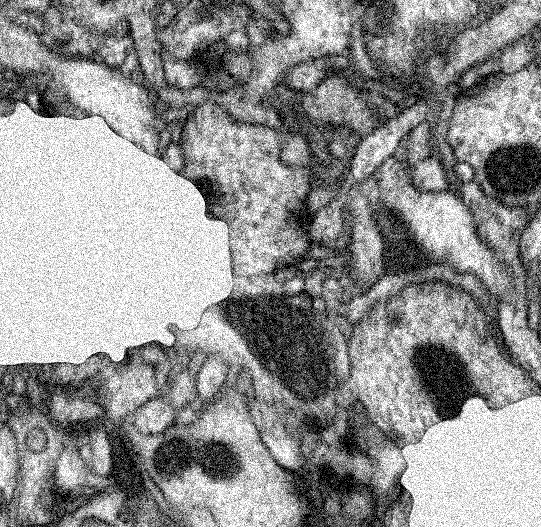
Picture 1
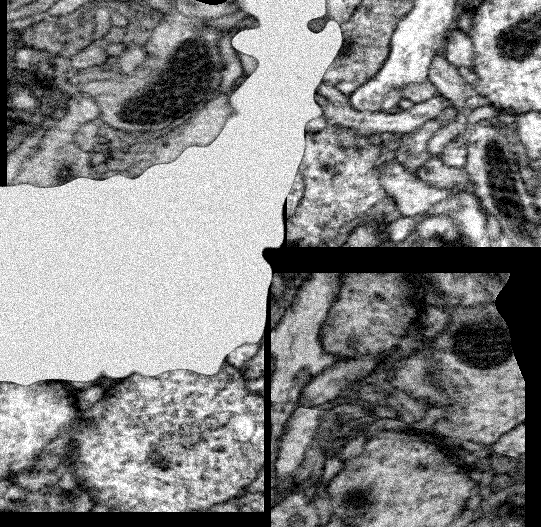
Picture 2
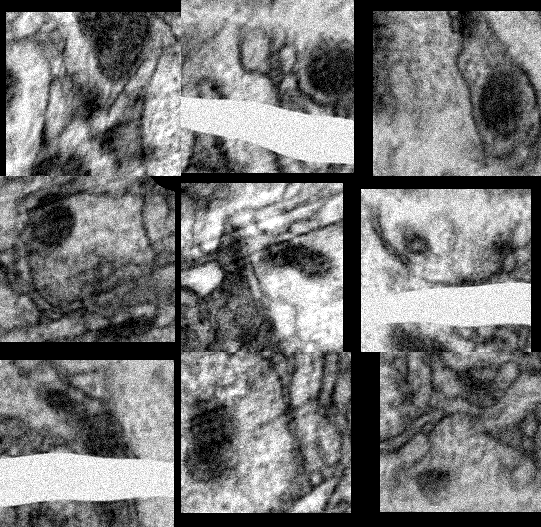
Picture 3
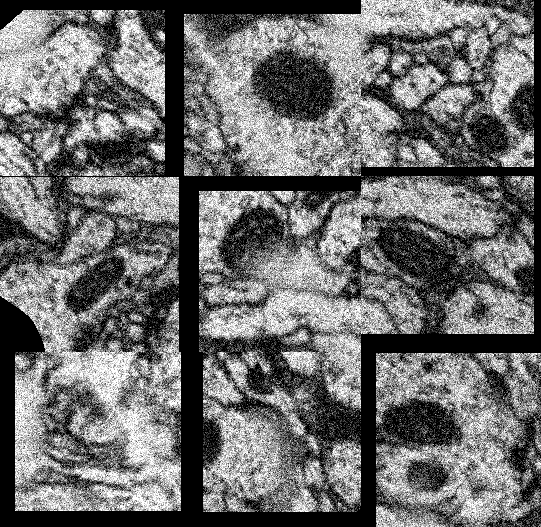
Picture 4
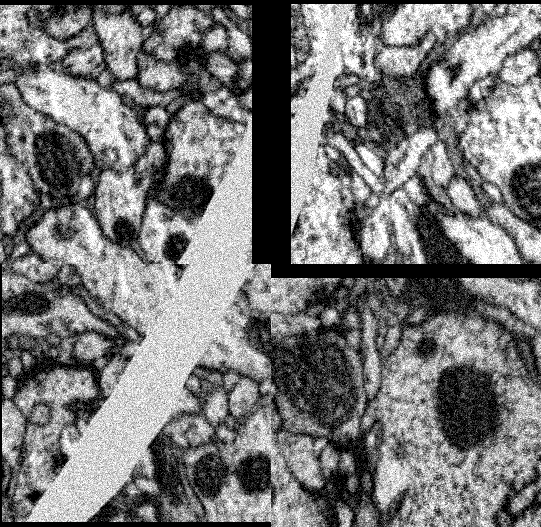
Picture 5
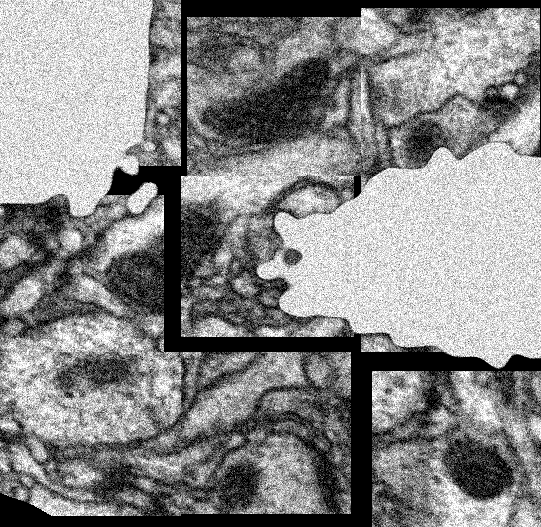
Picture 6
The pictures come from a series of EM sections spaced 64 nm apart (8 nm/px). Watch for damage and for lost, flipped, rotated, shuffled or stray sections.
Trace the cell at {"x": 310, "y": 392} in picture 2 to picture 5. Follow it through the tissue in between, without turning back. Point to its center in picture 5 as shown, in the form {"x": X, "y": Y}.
{"x": 461, "y": 194}

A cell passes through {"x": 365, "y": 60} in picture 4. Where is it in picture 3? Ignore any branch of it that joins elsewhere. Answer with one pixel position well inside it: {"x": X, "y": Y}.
{"x": 63, "y": 505}

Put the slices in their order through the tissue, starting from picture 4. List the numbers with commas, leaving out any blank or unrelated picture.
4, 5, 1, 3, 6, 2

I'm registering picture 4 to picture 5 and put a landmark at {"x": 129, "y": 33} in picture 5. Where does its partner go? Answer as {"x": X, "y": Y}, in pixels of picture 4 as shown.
{"x": 30, "y": 166}

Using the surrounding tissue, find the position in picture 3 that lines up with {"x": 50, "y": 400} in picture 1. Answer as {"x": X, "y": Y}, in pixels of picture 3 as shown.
{"x": 37, "y": 518}

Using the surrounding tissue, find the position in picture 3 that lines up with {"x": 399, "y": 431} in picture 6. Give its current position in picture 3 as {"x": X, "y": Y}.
{"x": 29, "y": 292}

